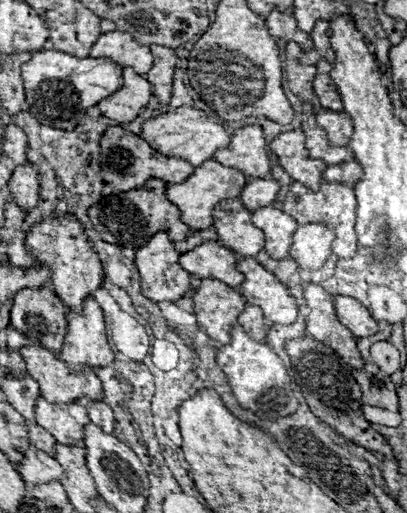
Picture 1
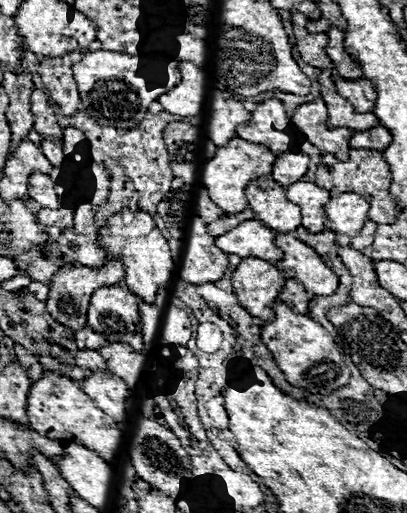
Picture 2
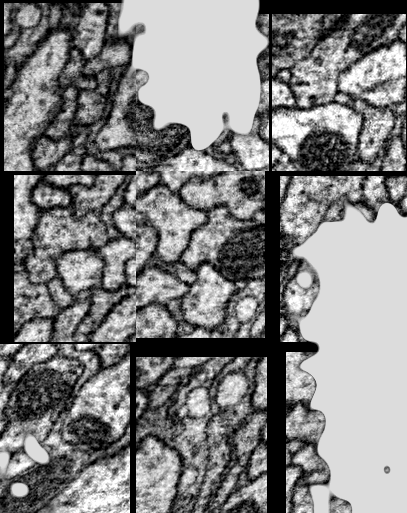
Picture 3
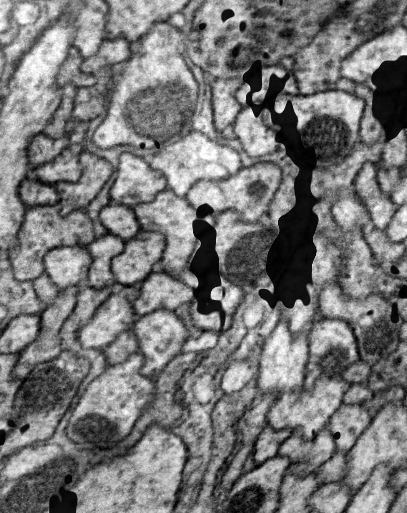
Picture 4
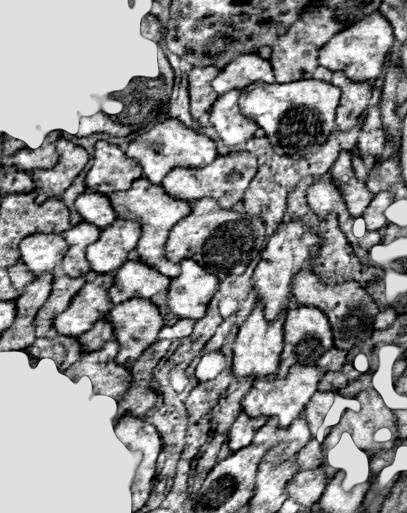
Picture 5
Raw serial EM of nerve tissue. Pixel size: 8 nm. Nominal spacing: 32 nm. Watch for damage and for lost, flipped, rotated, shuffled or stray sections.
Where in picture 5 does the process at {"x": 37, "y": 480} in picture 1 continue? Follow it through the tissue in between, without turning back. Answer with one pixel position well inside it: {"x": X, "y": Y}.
{"x": 306, "y": 487}

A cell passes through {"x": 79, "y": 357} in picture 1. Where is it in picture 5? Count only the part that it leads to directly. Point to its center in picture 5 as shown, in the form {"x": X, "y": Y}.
{"x": 259, "y": 341}

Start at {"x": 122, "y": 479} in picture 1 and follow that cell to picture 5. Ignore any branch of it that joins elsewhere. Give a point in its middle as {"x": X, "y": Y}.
{"x": 232, "y": 482}

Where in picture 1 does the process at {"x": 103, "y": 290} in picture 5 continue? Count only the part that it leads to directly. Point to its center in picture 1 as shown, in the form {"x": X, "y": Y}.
{"x": 260, "y": 288}

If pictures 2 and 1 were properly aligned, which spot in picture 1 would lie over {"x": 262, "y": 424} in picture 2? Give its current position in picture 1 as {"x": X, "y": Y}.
{"x": 211, "y": 448}

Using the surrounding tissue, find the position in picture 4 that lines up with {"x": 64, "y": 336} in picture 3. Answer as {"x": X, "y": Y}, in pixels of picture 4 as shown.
{"x": 50, "y": 332}

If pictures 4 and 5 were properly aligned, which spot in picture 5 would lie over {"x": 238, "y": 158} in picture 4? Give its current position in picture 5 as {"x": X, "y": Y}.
{"x": 214, "y": 146}

